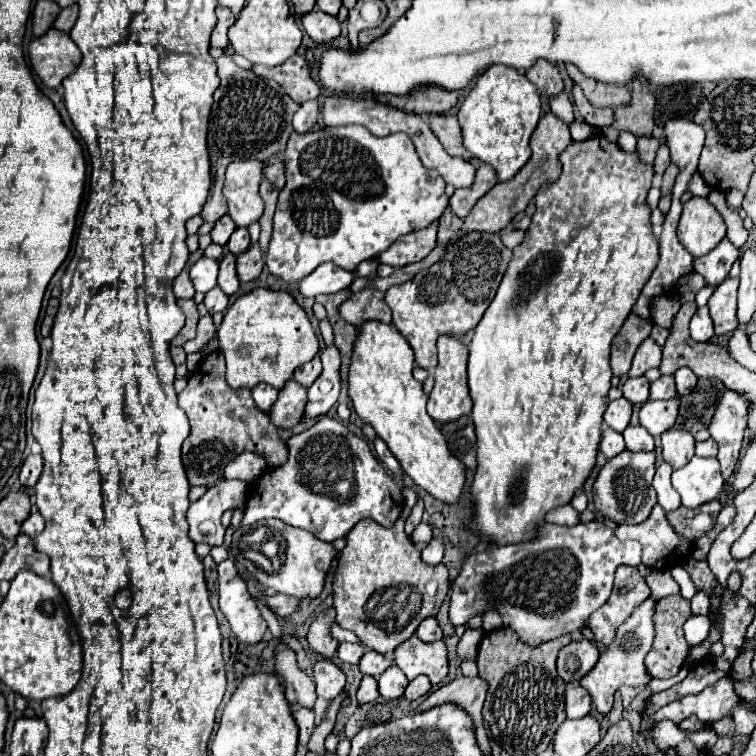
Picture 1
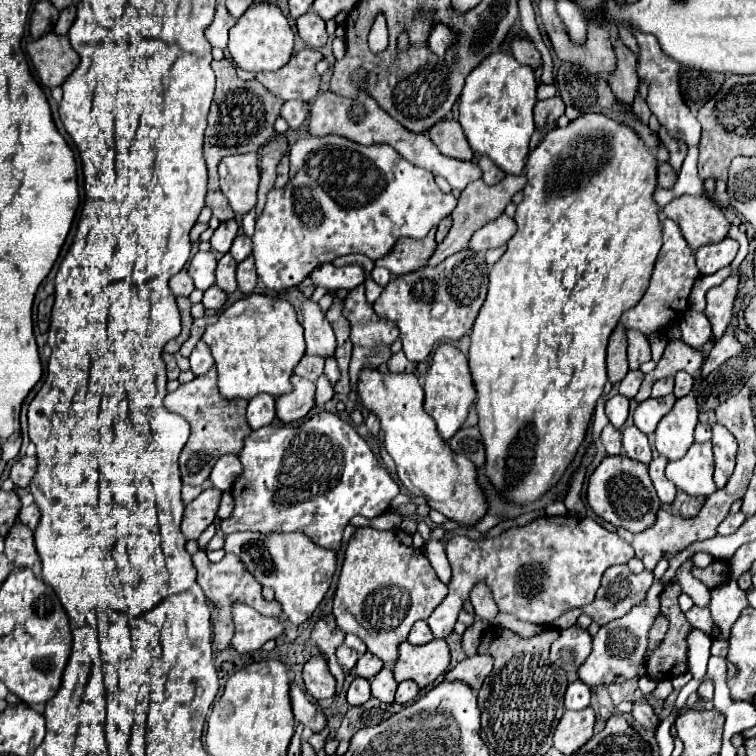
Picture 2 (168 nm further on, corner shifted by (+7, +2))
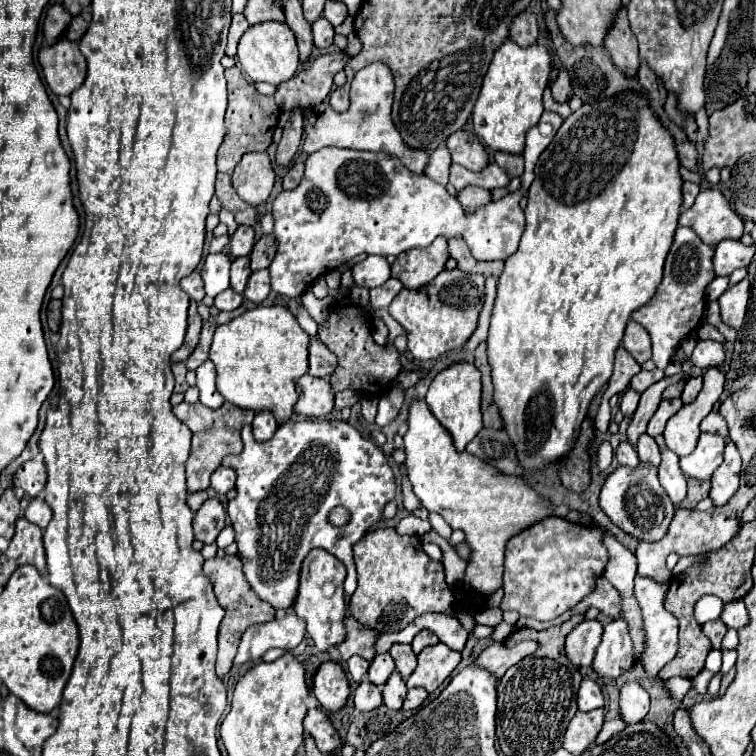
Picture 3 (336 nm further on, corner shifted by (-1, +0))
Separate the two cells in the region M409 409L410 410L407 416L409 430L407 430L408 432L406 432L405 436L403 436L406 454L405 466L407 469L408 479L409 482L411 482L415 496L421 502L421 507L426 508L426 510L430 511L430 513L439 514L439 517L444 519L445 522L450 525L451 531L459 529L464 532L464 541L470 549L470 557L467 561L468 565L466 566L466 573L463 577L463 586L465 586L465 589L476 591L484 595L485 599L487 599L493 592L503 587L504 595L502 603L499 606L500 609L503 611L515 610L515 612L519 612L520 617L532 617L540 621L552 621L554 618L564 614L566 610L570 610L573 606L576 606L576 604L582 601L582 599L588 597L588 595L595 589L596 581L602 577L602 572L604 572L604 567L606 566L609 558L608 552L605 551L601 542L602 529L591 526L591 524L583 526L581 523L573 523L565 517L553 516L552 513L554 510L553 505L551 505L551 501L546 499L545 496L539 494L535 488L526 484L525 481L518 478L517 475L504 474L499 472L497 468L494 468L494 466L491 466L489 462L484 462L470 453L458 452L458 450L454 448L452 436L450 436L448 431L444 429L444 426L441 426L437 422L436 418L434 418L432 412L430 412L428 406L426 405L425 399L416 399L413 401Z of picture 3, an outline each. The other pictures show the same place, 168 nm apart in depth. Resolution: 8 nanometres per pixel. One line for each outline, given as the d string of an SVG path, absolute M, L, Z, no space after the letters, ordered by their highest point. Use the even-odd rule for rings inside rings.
M416 399L409 409L407 416L409 430L403 436L403 442L406 454L405 466L413 492L420 500L421 507L430 513L439 514L439 517L450 525L451 531L459 529L464 532L464 541L470 549L470 557L463 577L463 586L484 595L487 599L493 592L503 587L503 564L508 541L525 528L552 516L553 505L549 499L539 494L517 475L504 474L489 462L484 462L470 453L458 452L454 448L452 436L434 418L425 399Z
M550 516L525 528L508 541L503 564L503 611L515 610L520 617L552 621L588 597L602 577L608 552L601 542L602 529Z

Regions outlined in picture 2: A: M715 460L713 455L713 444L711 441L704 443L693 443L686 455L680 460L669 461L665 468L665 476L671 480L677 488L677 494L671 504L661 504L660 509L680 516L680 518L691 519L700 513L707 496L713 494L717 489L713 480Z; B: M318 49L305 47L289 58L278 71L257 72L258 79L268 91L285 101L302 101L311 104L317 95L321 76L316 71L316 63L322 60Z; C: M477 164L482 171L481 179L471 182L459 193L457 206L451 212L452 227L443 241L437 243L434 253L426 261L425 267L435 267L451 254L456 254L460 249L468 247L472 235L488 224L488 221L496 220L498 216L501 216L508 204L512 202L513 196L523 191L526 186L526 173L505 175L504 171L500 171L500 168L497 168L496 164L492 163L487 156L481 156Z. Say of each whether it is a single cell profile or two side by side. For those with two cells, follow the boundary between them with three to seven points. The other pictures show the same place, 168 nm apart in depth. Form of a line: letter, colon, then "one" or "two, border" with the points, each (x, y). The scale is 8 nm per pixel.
A: two, border (677, 491), (683, 491), (687, 495), (703, 495), (706, 497)
B: one
C: two, border (504, 174), (501, 179), (492, 184), (485, 183), (481, 178)

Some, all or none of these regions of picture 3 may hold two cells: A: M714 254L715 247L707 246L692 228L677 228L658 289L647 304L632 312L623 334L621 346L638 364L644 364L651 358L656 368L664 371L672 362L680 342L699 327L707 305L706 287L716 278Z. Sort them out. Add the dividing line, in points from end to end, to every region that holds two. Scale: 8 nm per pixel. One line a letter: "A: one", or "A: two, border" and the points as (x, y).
A: two, border (631, 319), (637, 321), (647, 331), (651, 342), (651, 357)

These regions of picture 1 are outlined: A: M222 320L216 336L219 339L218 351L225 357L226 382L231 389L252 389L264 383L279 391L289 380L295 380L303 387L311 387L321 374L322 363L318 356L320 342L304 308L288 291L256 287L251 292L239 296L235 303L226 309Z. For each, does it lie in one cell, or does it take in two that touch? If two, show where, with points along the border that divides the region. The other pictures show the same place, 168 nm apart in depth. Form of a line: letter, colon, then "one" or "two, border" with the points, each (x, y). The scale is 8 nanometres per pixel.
A: two, border (317, 355), (300, 365), (291, 376), (292, 379)

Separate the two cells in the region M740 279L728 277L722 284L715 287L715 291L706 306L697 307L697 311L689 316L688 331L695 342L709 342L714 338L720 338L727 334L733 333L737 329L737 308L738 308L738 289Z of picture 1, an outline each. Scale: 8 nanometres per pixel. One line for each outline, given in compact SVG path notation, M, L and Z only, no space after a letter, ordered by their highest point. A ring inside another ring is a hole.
M728 277L715 291L706 304L714 324L715 338L733 333L737 329L738 289L740 279Z
M708 306L697 307L695 314L689 316L688 331L690 331L690 336L695 342L714 340L714 324Z

